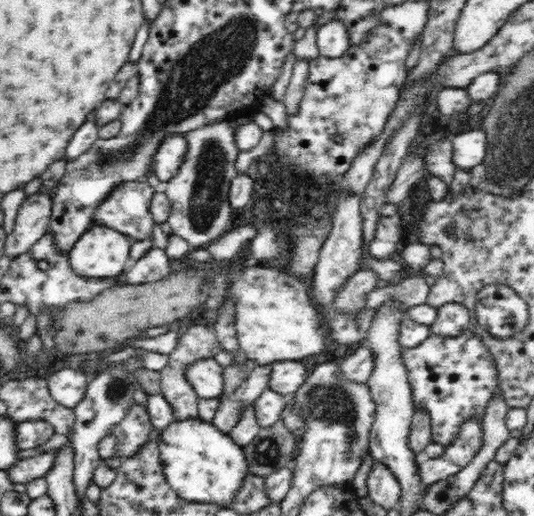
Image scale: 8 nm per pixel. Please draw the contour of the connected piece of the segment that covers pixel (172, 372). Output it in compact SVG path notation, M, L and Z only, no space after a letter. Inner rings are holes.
M210 323L189 324L179 332L179 335L176 347L169 353L166 367L161 369L162 395L170 402L175 421L184 421L185 419L198 419L198 401L200 401L200 397L187 377L187 369L197 361L214 358L223 347L215 327Z

